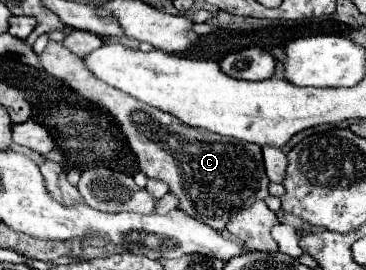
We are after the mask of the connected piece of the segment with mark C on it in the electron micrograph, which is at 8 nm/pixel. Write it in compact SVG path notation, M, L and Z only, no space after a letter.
M49 41L39 59L49 75L57 77L65 85L71 85L75 93L87 97L87 101L95 101L97 105L107 109L115 117L115 121L119 121L123 135L127 135L127 145L131 145L131 151L139 161L139 169L147 177L165 181L169 185L169 191L179 197L179 209L183 209L187 215L211 225L217 231L223 231L233 211L237 213L241 209L247 209L255 201L269 195L269 179L265 175L259 145L215 135L207 129L183 125L171 113L149 107L133 99L131 95L99 81L87 69L87 65L83 65L83 59L79 55L71 53L67 47L55 41Z

